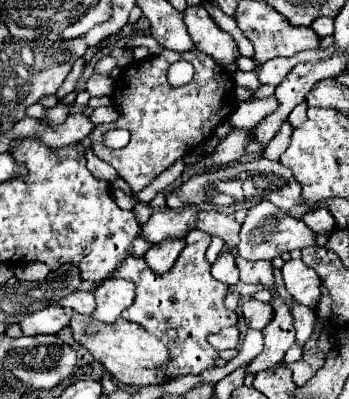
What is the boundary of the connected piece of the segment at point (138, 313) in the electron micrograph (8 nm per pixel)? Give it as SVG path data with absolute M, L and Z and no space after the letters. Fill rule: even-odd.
M193 229L185 237L185 249L177 257L171 271L161 277L155 277L147 267L143 257L129 257L115 271L115 277L131 279L137 287L135 303L125 309L123 319L139 323L145 331L155 337L179 337L179 351L171 353L169 363L165 365L165 381L171 383L183 375L199 375L205 369L213 369L219 353L209 347L207 335L221 331L223 327L237 323L237 313L223 305L227 285L211 277L211 265L205 259L211 235Z

